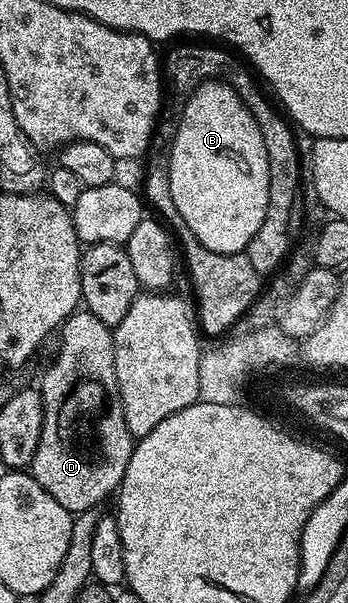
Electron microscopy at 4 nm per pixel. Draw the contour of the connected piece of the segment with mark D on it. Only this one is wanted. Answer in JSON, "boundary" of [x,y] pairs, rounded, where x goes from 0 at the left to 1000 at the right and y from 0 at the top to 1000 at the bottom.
{"boundary":[[[221,514],[172,539],[172,572],[149,605],[115,624],[109,648],[126,668],[126,705],[109,726],[109,746],[86,771],[86,786],[193,849],[244,849],[250,842],[296,837],[310,821],[342,811],[374,766],[385,725],[362,706],[362,687],[351,687],[351,660],[339,647],[339,620],[328,614],[325,546],[310,544],[270,521]]]}

